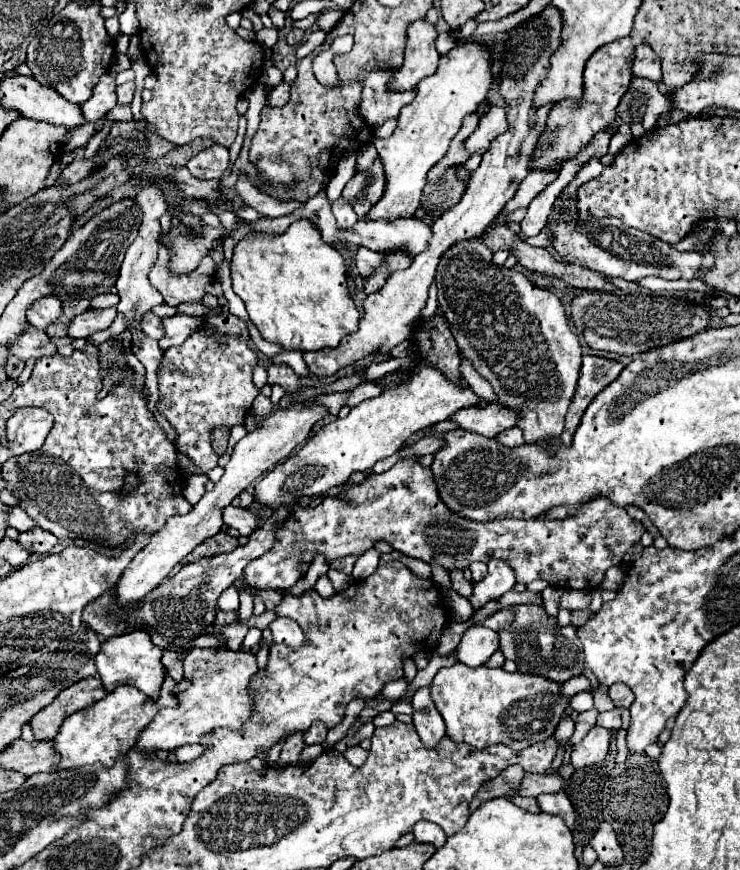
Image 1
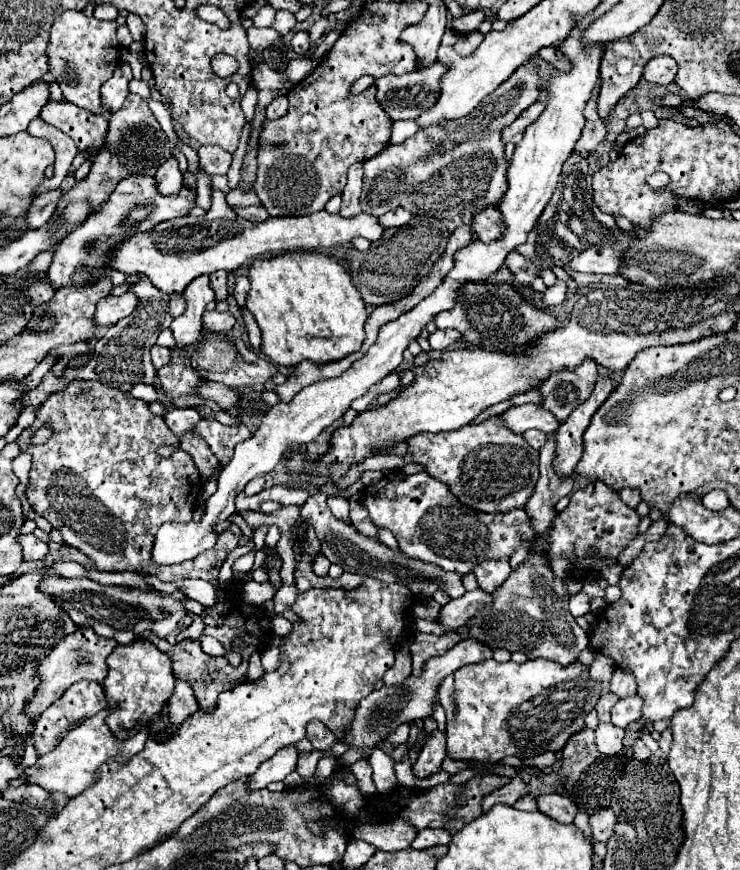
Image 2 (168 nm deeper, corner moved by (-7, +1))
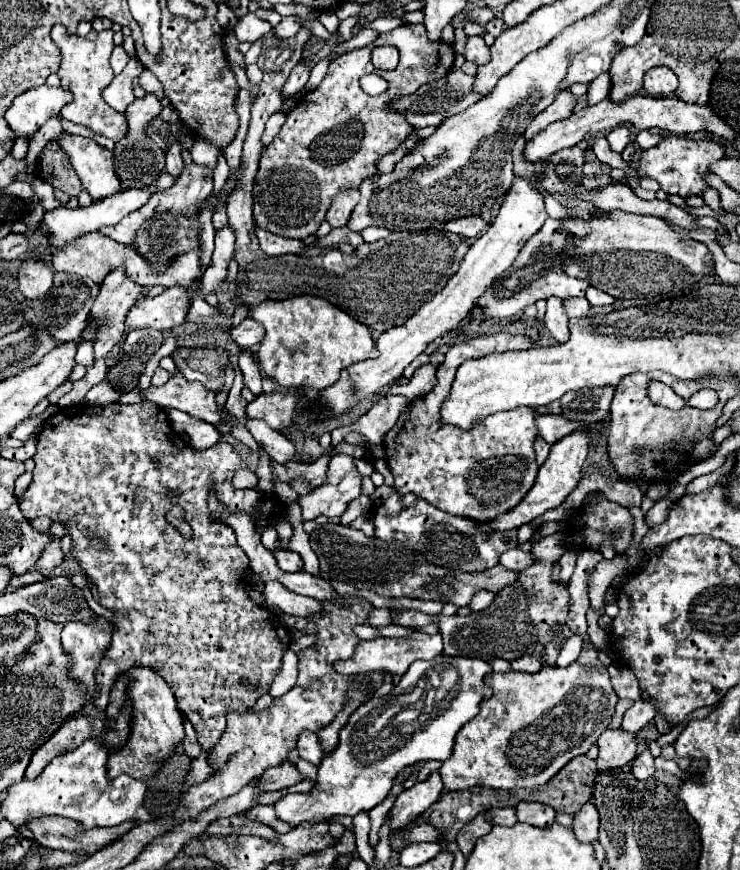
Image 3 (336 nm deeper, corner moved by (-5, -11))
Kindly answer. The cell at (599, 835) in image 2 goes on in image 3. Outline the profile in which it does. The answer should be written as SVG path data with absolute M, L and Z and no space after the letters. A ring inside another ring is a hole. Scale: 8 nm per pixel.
M591 802L583 804L583 808L579 808L579 812L573 814L573 826L571 828L573 828L575 836L585 844L591 844L593 840L597 840L597 836L599 836L599 814Z

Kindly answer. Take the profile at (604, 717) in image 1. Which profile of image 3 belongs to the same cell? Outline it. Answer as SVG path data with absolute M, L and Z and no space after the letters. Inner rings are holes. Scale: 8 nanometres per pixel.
M637 700L623 716L623 722L621 722L621 728L627 730L627 732L639 732L647 722L651 722L655 716L655 706L649 704L649 702L643 702L643 700Z

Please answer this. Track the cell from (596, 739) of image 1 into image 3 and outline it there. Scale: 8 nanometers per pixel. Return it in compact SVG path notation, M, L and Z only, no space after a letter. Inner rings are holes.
M621 728L605 730L601 734L601 738L597 740L597 746L599 746L599 756L595 762L597 762L599 770L621 768L621 766L633 762L637 756L635 734L623 732Z

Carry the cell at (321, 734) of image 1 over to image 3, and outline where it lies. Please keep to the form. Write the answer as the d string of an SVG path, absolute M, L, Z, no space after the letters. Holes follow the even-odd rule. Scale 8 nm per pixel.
M301 732L299 740L297 740L297 752L303 760L307 760L315 766L319 766L323 760L323 750L321 750L321 744L319 744L315 732Z

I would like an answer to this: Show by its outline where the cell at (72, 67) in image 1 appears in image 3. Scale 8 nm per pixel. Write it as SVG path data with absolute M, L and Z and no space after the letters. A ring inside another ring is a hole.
M55 26L51 30L51 38L55 40L55 44L61 50L61 68L59 68L59 76L61 76L61 86L71 90L75 94L73 102L67 104L61 110L61 116L67 118L73 124L83 124L87 128L91 128L97 134L103 134L107 138L111 138L113 142L119 142L125 134L127 134L127 118L125 114L115 112L109 104L105 104L105 100L101 98L101 92L111 84L113 80L113 70L109 66L109 56L113 52L113 30L103 30L103 32L95 32L91 30L87 36L67 36L63 26Z

